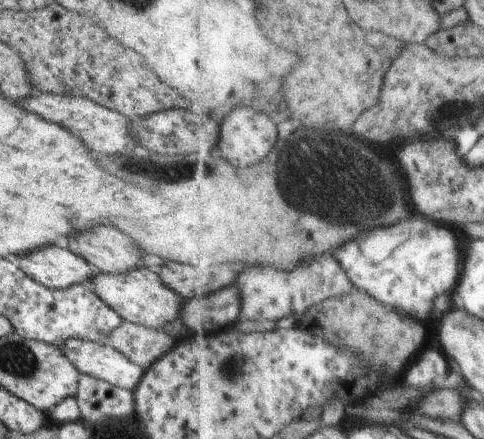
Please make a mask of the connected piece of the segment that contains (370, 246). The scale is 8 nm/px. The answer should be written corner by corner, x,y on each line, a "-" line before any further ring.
421,214
391,228
367,232
363,242
343,242
333,250
333,256
341,262
355,288
367,291
387,306
407,312
419,322
429,322
433,314
438,314
433,300
455,290
455,284
463,276
465,260
455,234
437,222
427,222

